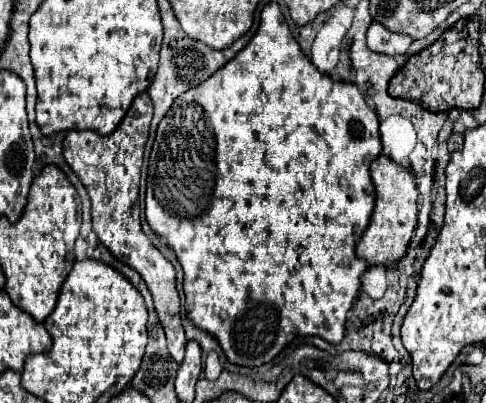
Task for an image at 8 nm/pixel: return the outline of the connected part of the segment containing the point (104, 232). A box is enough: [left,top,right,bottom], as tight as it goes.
[63,93,185,363]

